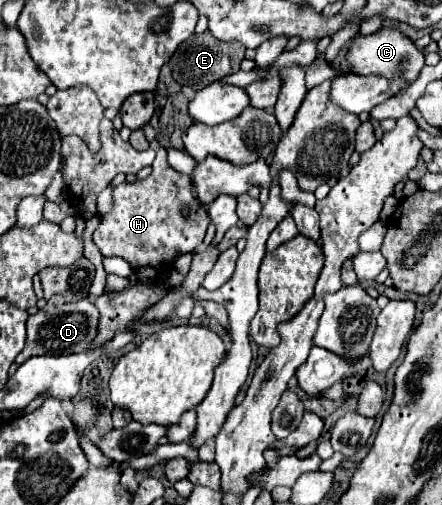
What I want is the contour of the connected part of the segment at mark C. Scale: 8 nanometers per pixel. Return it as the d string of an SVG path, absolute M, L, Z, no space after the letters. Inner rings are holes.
M382 29L368 37L358 35L350 45L348 61L350 67L360 75L376 73L384 77L402 77L406 85L410 85L412 81L418 79L418 73L424 67L424 51L418 51L414 43L408 37L404 37L398 29Z

